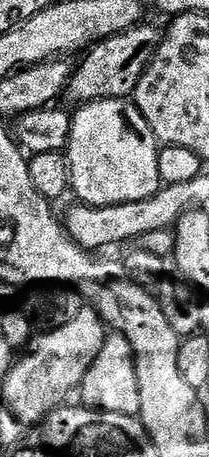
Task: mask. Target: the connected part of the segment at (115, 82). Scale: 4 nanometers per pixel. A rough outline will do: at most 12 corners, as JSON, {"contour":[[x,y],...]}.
{"contour":[[149,22],[95,43],[65,95],[133,97],[162,37]]}

